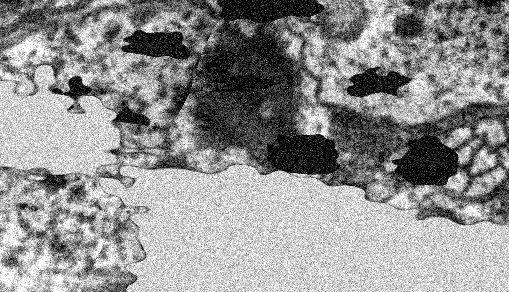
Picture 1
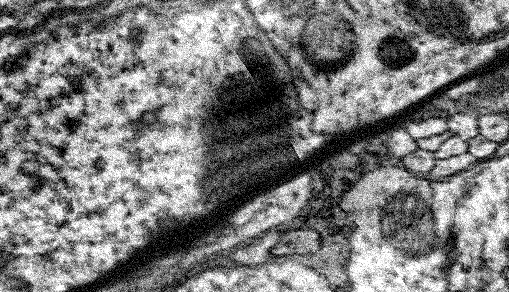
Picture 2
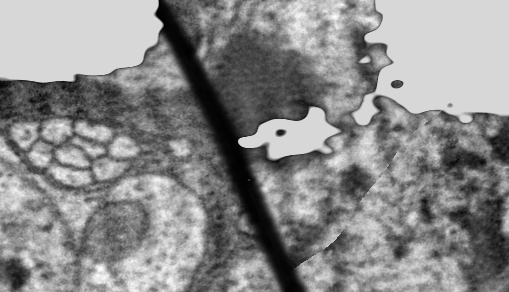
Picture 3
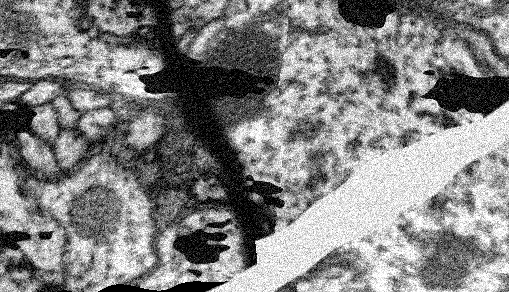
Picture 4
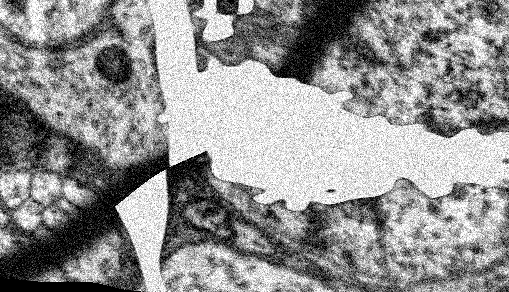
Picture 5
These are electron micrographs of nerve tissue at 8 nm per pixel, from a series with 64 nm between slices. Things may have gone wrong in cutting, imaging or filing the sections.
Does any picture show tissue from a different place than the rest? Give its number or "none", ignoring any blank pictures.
none

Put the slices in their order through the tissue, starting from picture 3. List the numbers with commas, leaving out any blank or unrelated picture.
3, 5, 2, 1, 4

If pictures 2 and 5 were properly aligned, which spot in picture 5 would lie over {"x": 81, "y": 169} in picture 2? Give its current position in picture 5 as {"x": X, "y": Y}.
{"x": 440, "y": 117}

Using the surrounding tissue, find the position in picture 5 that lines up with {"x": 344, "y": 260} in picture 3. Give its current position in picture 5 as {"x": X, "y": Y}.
{"x": 381, "y": 216}

